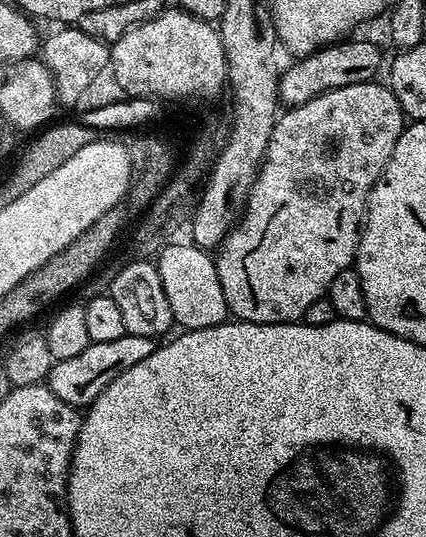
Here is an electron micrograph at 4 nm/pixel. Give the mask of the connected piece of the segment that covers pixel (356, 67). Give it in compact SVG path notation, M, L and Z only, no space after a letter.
M348 38L345 39L343 42L337 42L334 44L327 45L317 51L309 52L307 56L301 56L299 59L297 59L295 62L297 64L292 64L289 66L287 65L286 71L281 75L280 78L280 95L279 99L281 101L285 100L285 105L288 106L295 106L297 104L305 104L306 102L310 102L312 99L314 99L315 96L321 96L324 92L329 92L330 90L338 90L342 86L354 86L355 84L367 84L369 82L375 81L377 79L376 71L380 68L380 48L376 44L371 44L368 40L352 40L356 38Z

